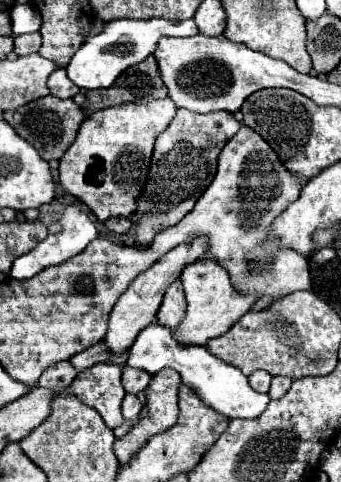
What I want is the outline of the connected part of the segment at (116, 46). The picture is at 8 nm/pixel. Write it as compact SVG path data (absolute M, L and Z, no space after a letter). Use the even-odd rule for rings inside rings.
M152 18L146 22L134 22L134 20L114 20L104 24L104 30L94 36L92 40L84 42L80 50L72 56L72 60L66 66L68 78L80 86L80 88L108 88L114 84L120 72L124 72L128 66L134 66L142 62L146 56L154 52L154 42L160 36L196 36L198 28L196 22L190 20L178 20L170 22L164 18ZM140 52L140 54L136 54Z

